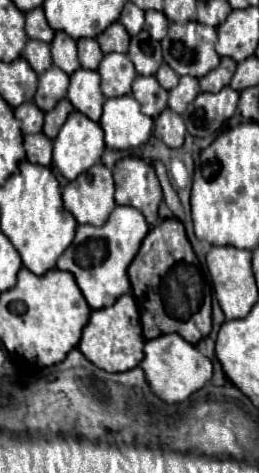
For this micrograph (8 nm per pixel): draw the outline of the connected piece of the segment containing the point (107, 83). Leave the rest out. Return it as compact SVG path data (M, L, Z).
M120 53L104 55L98 73L102 77L102 93L108 99L128 95L130 85L136 77L132 61L128 59L128 55L120 55Z

